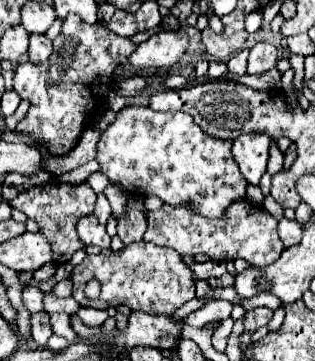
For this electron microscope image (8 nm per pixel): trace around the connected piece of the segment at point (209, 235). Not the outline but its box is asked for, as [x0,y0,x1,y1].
[144,201,284,265]

